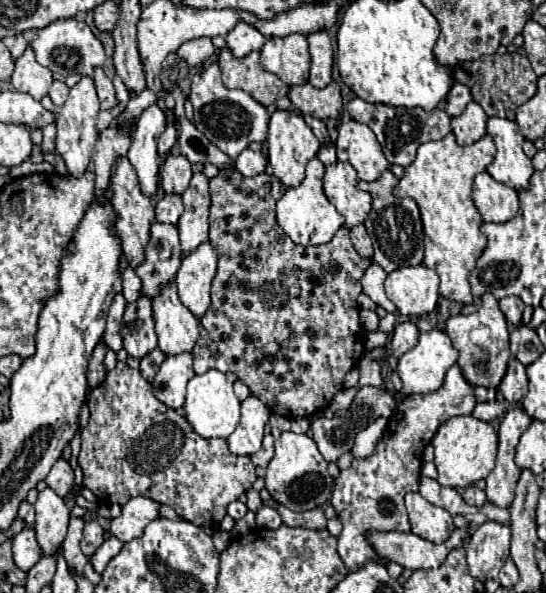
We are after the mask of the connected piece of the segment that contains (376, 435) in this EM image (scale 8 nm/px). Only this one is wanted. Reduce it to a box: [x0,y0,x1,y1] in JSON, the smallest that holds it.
[353,417,389,458]

